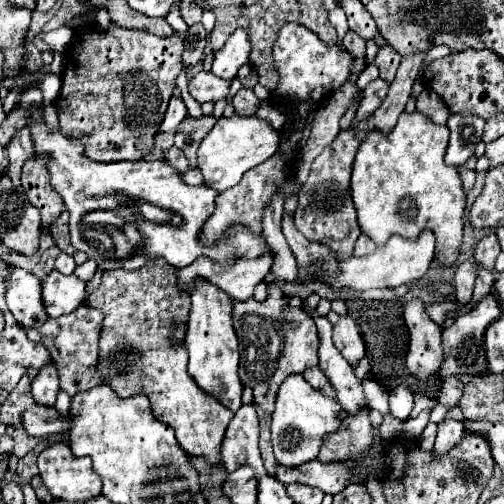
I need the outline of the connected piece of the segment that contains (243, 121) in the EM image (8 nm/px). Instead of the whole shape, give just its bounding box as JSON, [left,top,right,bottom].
[199,118,279,192]

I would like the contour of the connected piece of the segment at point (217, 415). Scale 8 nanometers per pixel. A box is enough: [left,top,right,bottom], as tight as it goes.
[87,260,233,464]

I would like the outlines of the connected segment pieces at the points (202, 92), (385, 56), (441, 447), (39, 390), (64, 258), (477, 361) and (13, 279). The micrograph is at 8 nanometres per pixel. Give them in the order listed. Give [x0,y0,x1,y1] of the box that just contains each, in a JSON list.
[[189,72,231,104],[375,46,401,82],[433,420,465,456],[31,362,59,406],[55,252,75,274],[439,294,501,376],[7,268,49,328]]

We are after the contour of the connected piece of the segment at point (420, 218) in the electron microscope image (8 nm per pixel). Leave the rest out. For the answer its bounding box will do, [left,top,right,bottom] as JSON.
[351,112,467,268]

